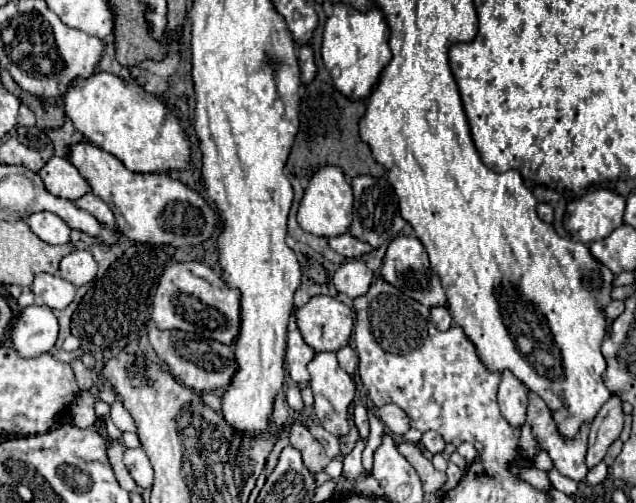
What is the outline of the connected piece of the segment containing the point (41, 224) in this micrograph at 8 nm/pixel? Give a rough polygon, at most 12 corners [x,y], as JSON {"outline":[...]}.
{"outline":[[35,213],[29,229],[49,245],[69,243],[71,229],[53,213]]}

